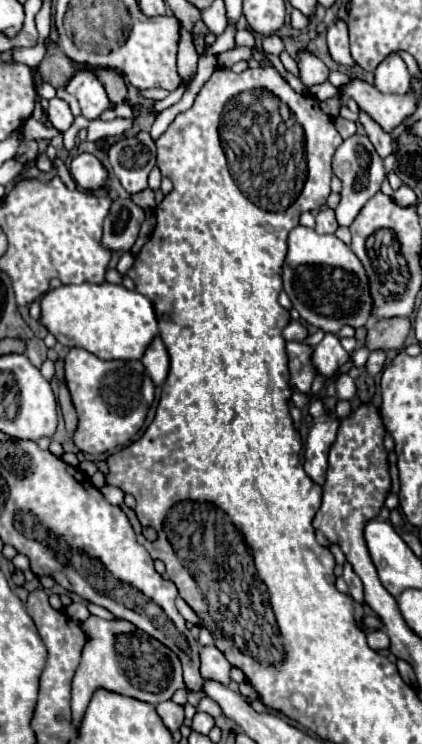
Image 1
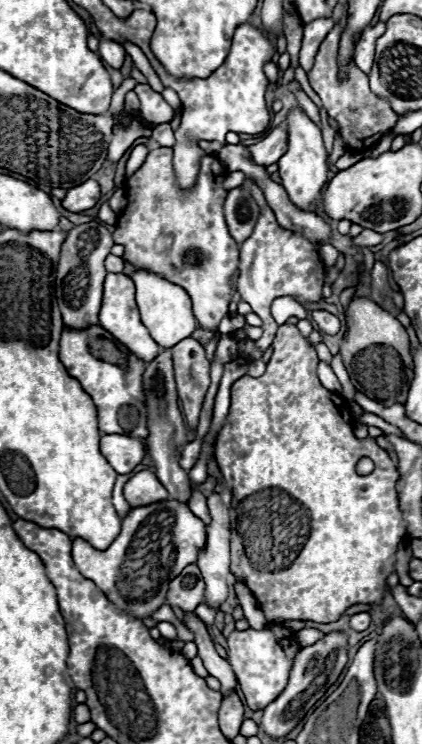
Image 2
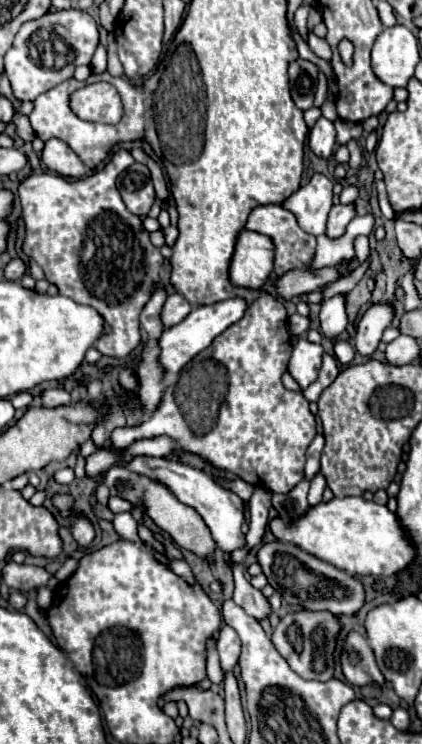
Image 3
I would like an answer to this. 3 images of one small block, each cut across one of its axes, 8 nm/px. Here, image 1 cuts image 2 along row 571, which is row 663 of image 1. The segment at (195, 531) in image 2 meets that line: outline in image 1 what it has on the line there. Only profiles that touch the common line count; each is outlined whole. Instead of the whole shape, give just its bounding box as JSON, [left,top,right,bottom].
[72,616,186,724]

